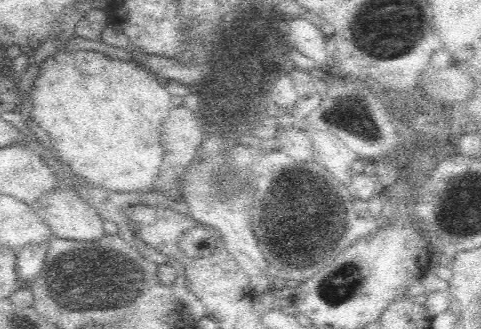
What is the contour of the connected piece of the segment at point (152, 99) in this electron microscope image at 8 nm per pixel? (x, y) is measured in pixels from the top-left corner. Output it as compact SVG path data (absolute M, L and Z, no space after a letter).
M59 45L57 52L48 56L46 59L42 60L40 64L40 69L36 79L33 84L33 92L29 93L31 98L31 104L33 105L31 116L33 120L39 124L40 127L47 130L49 134L49 140L57 154L57 158L61 162L65 162L77 176L85 178L89 184L97 184L103 188L109 188L109 190L154 190L153 180L159 172L159 166L161 166L161 160L163 158L163 148L161 148L161 142L159 142L159 128L161 128L161 122L163 118L169 114L169 108L173 106L171 102L171 94L167 92L165 86L159 84L159 80L155 78L153 72L141 68L141 64L137 62L131 62L131 60L123 61L117 58L109 58L109 56L90 50L81 50L79 48L71 48L63 45Z

